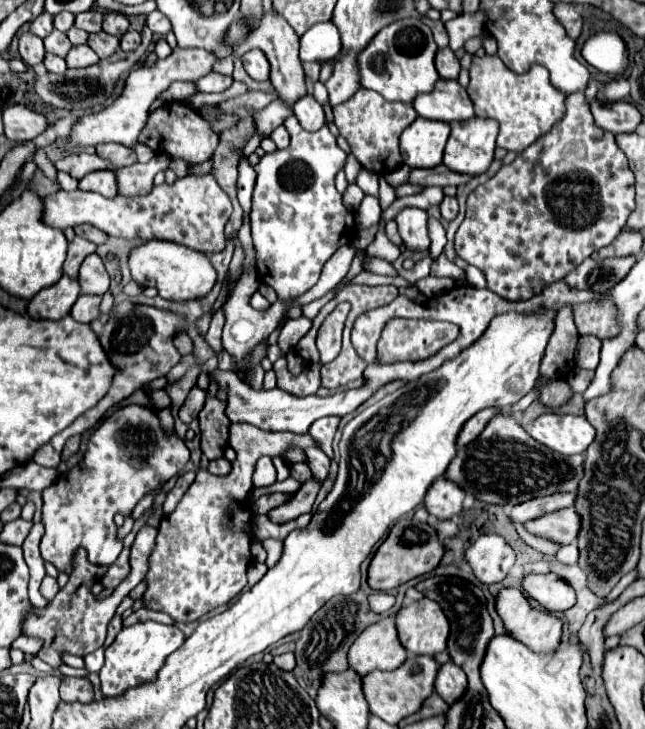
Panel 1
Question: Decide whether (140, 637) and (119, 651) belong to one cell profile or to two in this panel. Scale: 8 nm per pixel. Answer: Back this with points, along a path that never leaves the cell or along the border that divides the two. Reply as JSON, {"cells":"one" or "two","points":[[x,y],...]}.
{"cells":"one","points":[[129,641]]}

